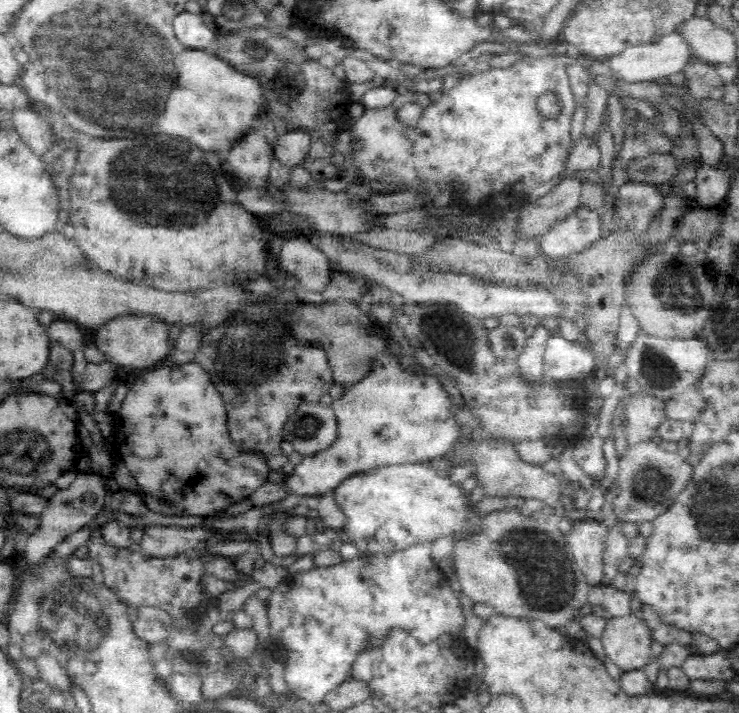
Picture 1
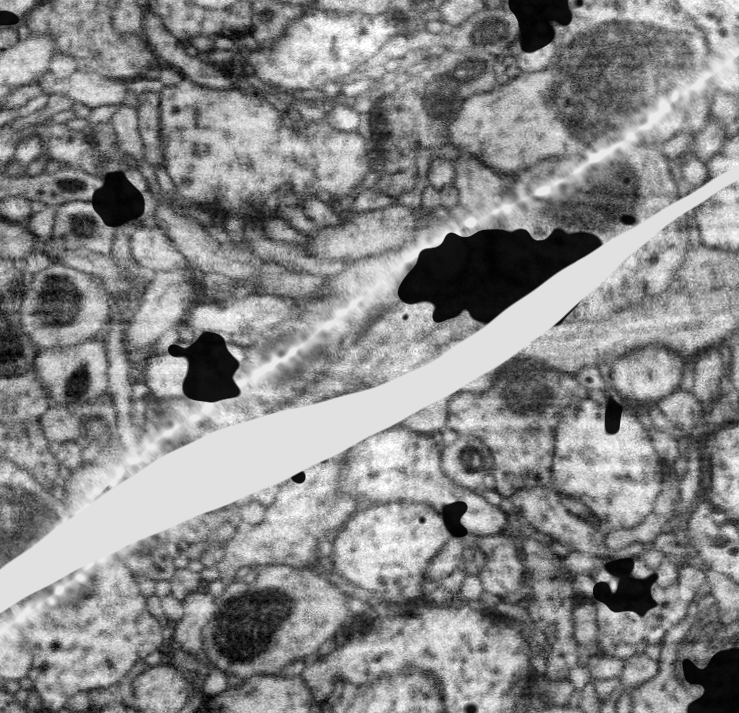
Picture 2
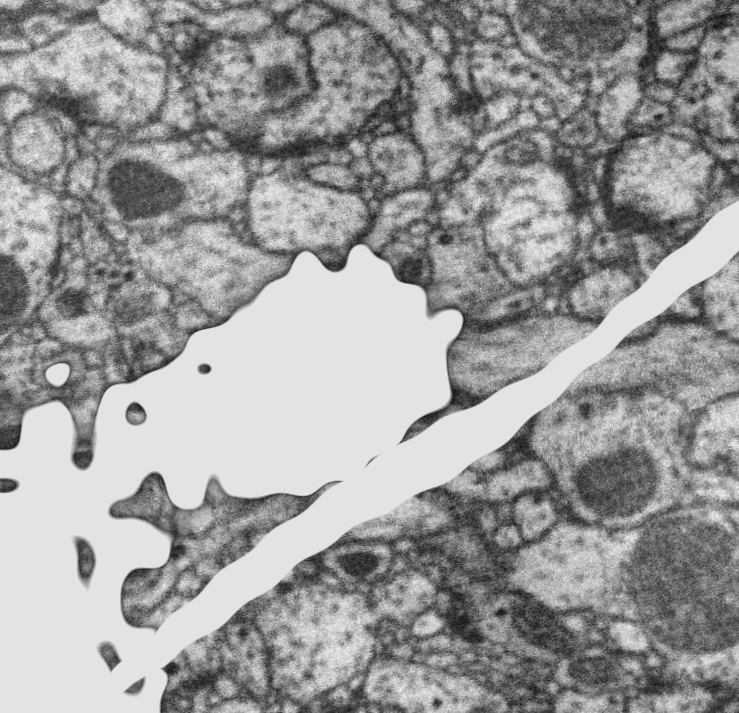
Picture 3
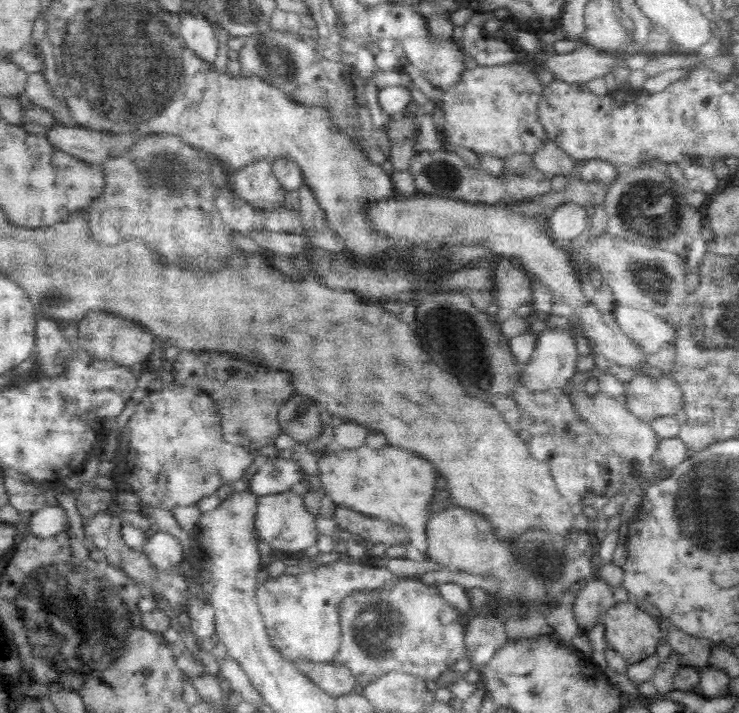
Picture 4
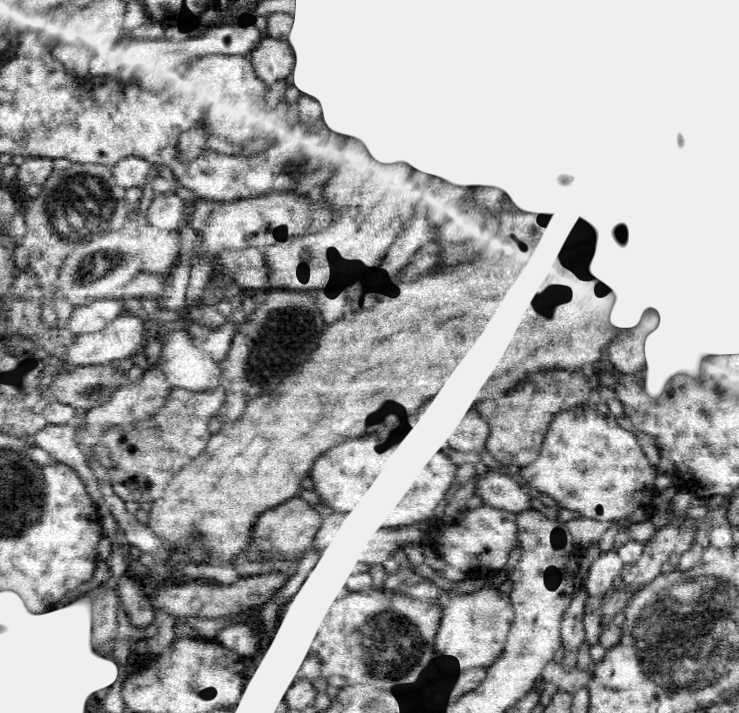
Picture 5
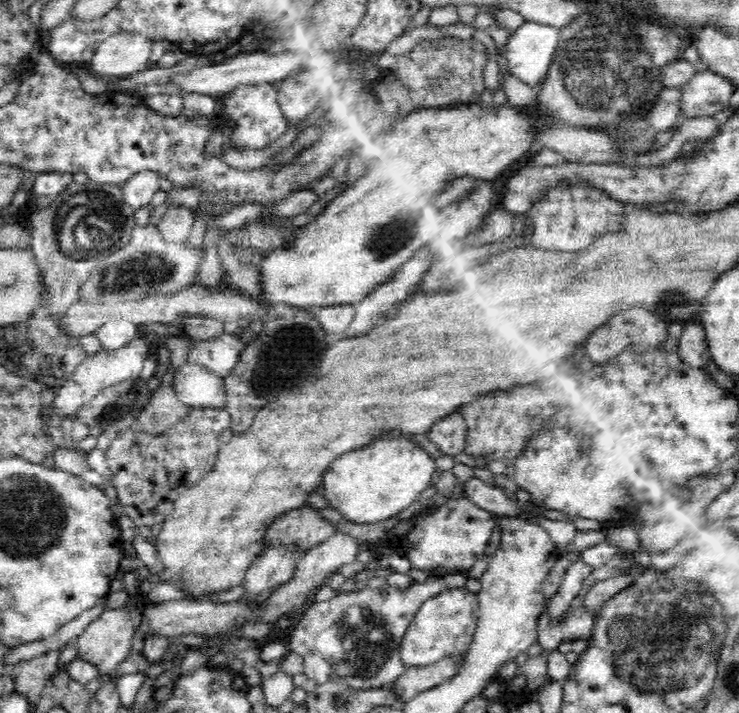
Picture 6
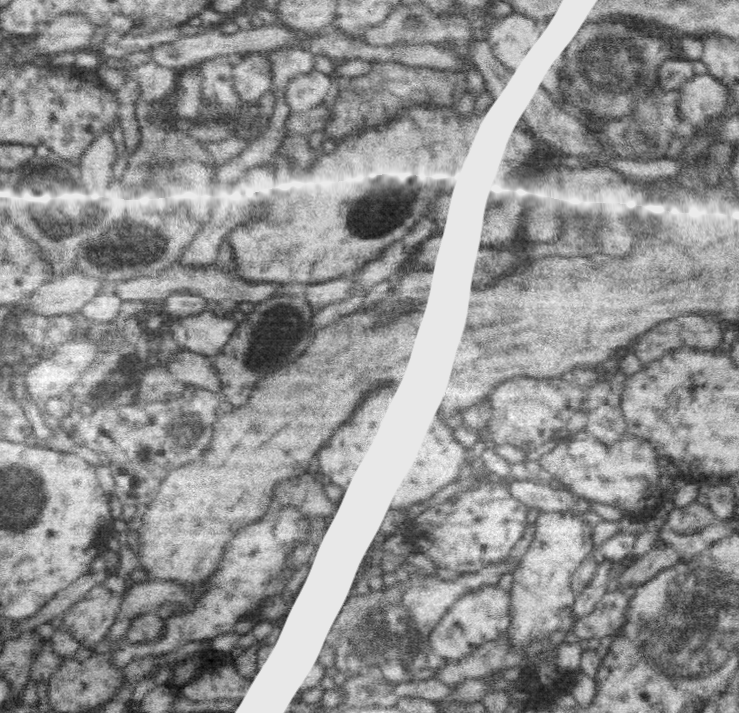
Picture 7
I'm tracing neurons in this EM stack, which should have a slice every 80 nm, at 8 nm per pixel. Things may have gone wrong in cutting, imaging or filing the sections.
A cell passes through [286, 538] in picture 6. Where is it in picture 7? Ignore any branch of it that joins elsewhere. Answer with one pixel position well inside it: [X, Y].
[308, 491]

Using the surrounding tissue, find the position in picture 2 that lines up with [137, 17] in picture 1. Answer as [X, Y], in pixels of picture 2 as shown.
[592, 37]

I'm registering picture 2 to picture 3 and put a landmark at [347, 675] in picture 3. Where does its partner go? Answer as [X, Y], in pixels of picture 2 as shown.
[246, 96]

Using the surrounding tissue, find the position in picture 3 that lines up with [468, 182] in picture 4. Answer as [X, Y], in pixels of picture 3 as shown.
[330, 568]

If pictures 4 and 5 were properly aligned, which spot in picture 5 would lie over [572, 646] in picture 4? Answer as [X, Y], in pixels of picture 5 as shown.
[154, 638]

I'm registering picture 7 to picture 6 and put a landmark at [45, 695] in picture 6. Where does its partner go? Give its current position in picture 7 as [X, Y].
[32, 674]

